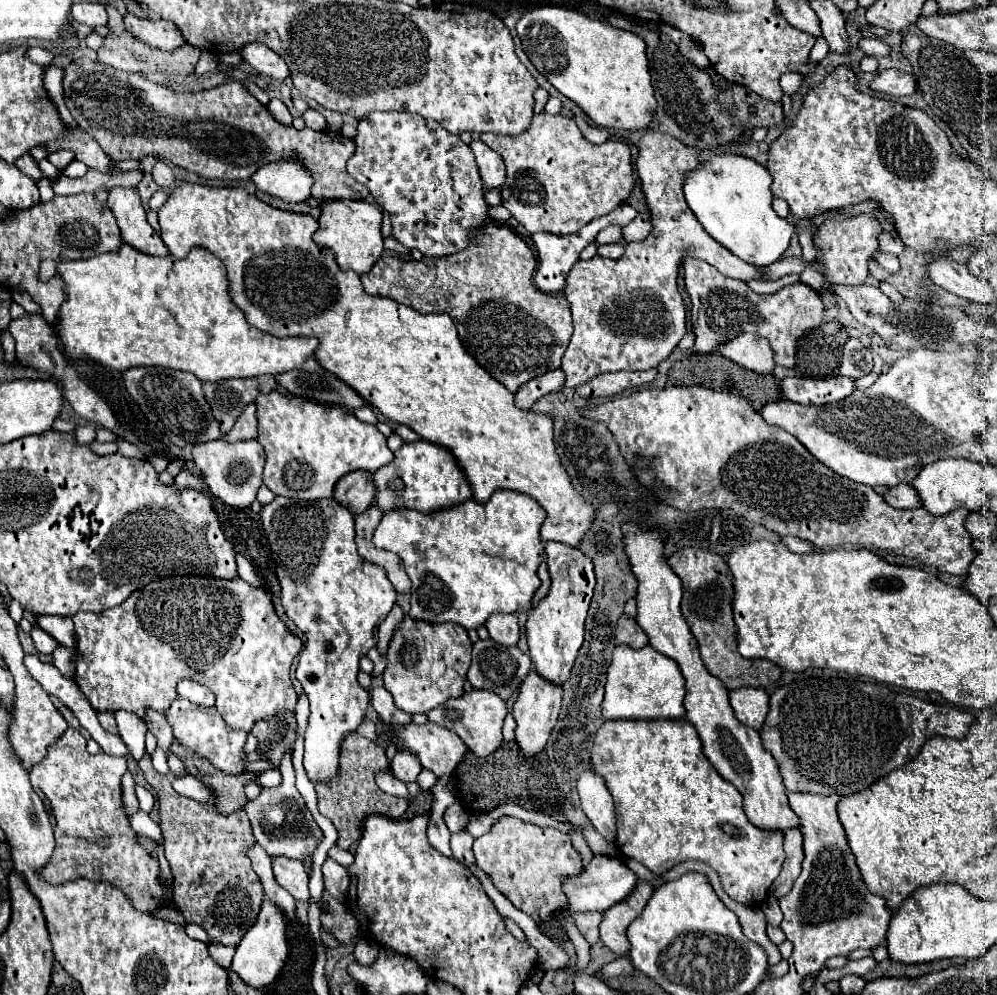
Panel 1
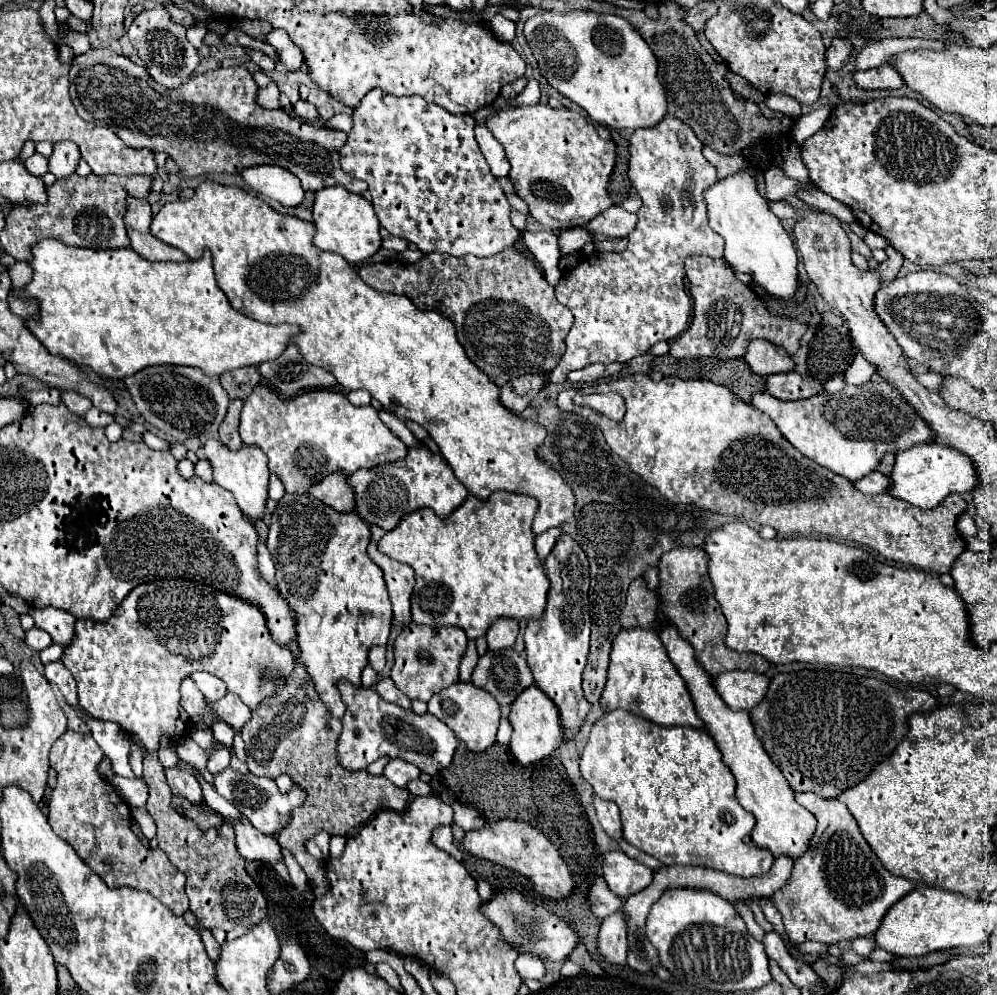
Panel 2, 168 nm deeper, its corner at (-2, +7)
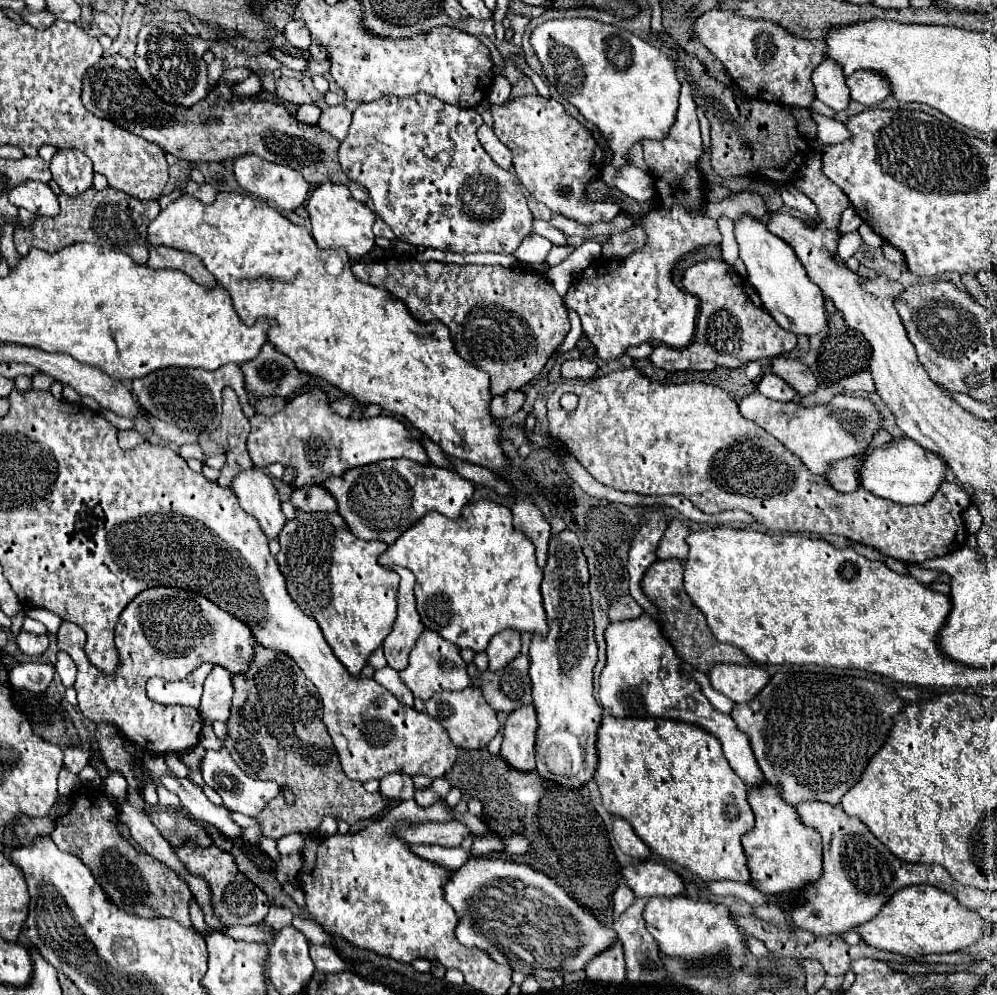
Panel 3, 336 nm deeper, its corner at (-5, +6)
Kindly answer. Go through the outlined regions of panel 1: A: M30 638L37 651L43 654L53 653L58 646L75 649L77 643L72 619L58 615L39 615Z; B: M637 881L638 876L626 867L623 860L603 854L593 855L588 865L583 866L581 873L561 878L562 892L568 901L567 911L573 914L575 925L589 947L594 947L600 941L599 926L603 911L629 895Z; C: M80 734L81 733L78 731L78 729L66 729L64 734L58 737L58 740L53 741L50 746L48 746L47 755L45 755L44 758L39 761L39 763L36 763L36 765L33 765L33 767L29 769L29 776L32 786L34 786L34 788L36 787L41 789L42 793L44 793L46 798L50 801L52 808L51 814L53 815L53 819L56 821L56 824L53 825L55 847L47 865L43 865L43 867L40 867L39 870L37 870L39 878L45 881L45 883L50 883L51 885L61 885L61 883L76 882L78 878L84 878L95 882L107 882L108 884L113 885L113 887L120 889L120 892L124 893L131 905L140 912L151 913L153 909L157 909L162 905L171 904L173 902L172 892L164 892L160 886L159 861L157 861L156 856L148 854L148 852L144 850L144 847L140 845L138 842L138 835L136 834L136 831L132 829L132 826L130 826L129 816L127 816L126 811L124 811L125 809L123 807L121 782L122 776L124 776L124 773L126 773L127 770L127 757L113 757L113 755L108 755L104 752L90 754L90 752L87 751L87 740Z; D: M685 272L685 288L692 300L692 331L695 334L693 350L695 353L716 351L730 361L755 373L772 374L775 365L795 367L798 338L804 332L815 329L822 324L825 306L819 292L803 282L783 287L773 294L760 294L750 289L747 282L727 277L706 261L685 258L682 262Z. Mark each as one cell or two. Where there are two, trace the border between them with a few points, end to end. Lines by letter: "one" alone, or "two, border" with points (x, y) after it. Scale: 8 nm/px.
A: two, border (35, 625), (37, 624), (43, 628), (59, 645)
B: two, border (572, 913), (587, 911), (598, 911), (601, 913)
C: one
D: two, border (716, 350), (723, 341), (740, 332), (752, 332), (768, 342), (775, 364)

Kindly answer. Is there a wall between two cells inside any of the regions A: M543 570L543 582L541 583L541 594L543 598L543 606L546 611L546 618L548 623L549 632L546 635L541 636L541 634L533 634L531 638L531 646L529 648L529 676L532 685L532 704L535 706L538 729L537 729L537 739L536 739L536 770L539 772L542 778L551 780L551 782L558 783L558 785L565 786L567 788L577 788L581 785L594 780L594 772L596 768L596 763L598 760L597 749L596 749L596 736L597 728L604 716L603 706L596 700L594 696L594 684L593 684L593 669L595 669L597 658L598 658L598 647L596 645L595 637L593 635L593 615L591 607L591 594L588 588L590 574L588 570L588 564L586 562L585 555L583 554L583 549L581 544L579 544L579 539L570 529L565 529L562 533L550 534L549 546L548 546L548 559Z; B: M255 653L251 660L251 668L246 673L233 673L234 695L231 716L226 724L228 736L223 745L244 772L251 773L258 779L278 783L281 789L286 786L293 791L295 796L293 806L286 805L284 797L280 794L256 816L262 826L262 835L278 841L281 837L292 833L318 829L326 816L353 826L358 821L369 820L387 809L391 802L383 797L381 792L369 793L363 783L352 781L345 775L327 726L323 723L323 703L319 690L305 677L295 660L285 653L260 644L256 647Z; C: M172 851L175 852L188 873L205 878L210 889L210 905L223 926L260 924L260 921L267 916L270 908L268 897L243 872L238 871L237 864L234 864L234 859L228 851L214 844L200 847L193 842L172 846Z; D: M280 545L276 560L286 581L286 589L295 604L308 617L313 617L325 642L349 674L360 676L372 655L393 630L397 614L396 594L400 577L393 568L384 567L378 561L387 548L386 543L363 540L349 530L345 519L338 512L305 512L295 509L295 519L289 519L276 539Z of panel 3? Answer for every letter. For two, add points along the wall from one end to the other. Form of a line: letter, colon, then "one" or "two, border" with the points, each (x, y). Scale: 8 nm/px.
A: one
B: one
C: one
D: one

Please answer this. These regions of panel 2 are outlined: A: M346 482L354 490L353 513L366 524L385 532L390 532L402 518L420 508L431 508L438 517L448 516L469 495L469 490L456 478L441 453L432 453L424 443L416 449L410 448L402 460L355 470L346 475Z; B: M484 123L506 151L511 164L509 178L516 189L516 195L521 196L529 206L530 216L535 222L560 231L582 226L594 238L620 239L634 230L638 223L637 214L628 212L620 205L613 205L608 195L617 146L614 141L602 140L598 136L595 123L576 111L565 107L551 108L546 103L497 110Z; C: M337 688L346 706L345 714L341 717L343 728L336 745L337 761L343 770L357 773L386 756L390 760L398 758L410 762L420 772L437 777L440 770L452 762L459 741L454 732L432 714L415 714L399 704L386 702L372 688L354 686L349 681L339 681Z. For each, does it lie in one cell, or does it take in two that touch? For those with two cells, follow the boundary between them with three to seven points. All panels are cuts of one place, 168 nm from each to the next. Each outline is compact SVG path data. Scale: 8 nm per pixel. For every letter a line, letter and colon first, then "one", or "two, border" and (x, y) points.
A: one
B: two, border (613, 205), (606, 207), (581, 225)
C: one

